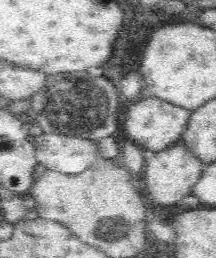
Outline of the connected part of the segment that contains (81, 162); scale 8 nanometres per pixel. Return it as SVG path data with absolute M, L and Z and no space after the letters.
M43 133L31 143L36 148L35 158L39 163L60 173L82 173L98 159L95 140Z

